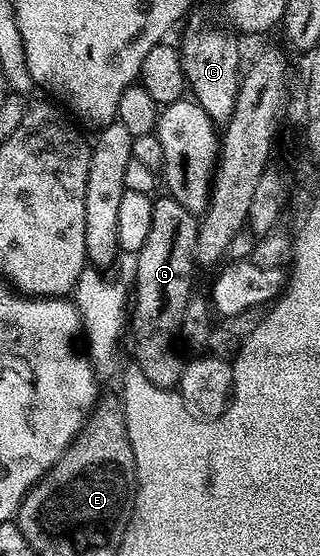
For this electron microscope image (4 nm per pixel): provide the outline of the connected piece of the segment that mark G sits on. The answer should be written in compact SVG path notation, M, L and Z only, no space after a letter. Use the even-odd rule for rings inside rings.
M159 196L154 200L151 211L151 231L147 243L135 254L137 274L131 285L131 337L137 346L133 353L137 356L136 368L151 383L173 387L178 384L183 366L177 358L177 345L183 323L183 307L187 307L194 292L189 280L195 270L193 248L197 242L198 218L183 207L174 197ZM193 289L193 290L192 290Z

